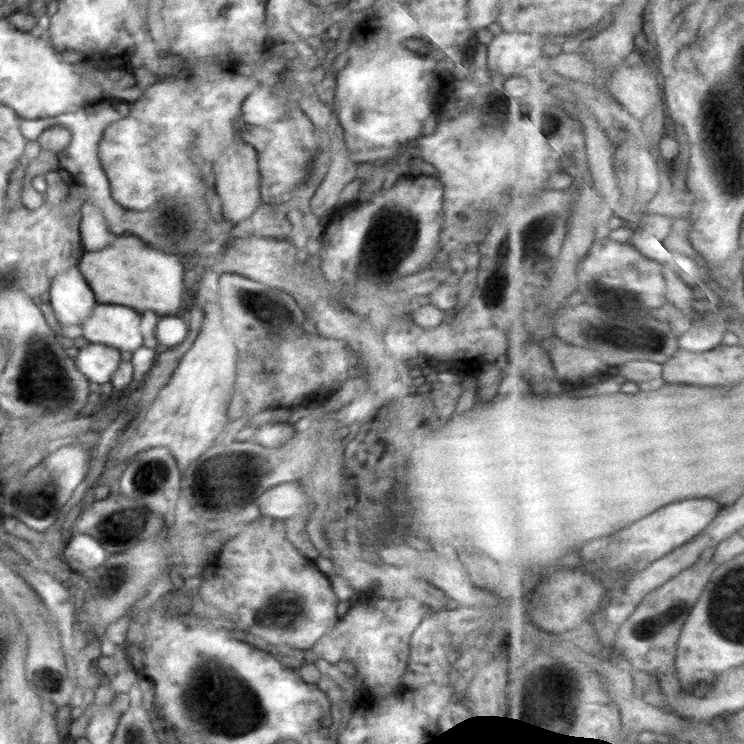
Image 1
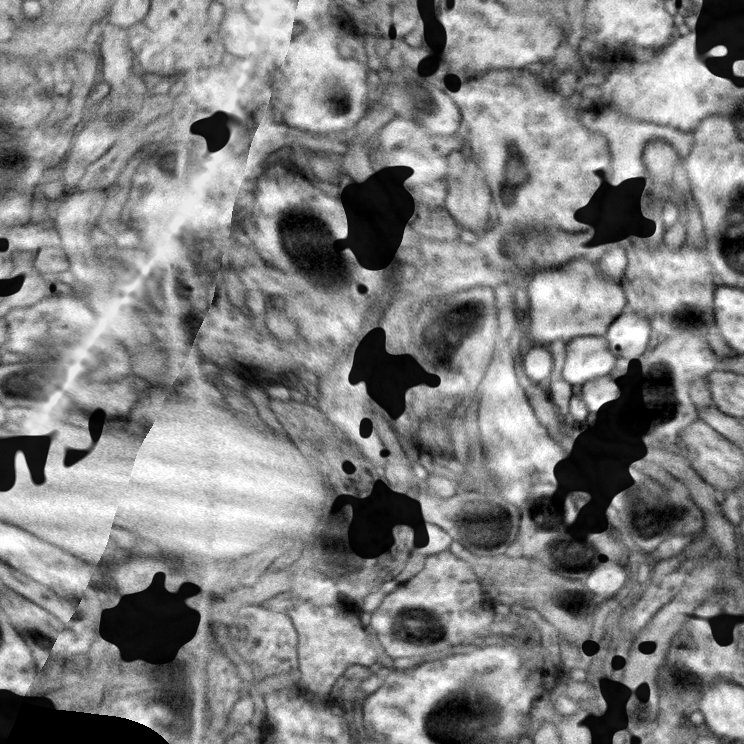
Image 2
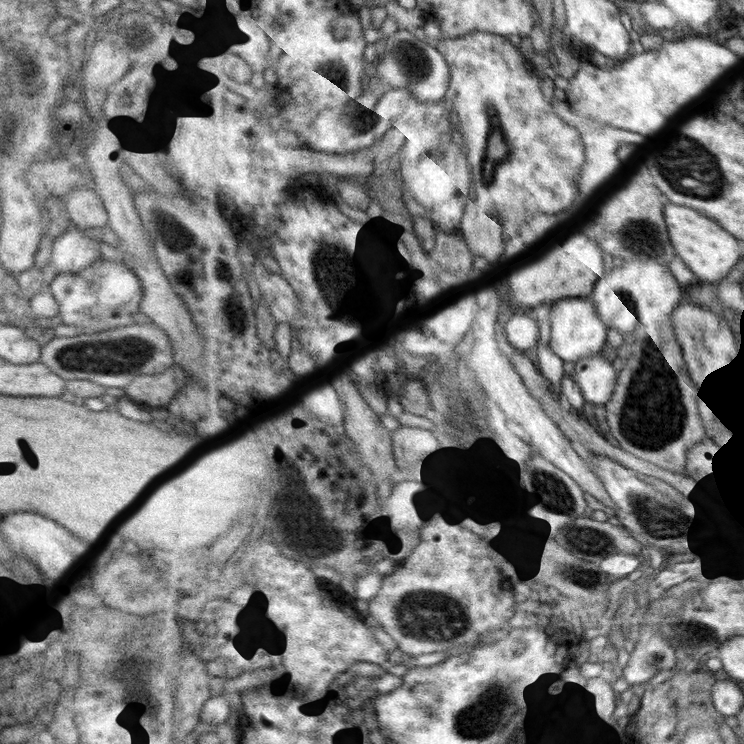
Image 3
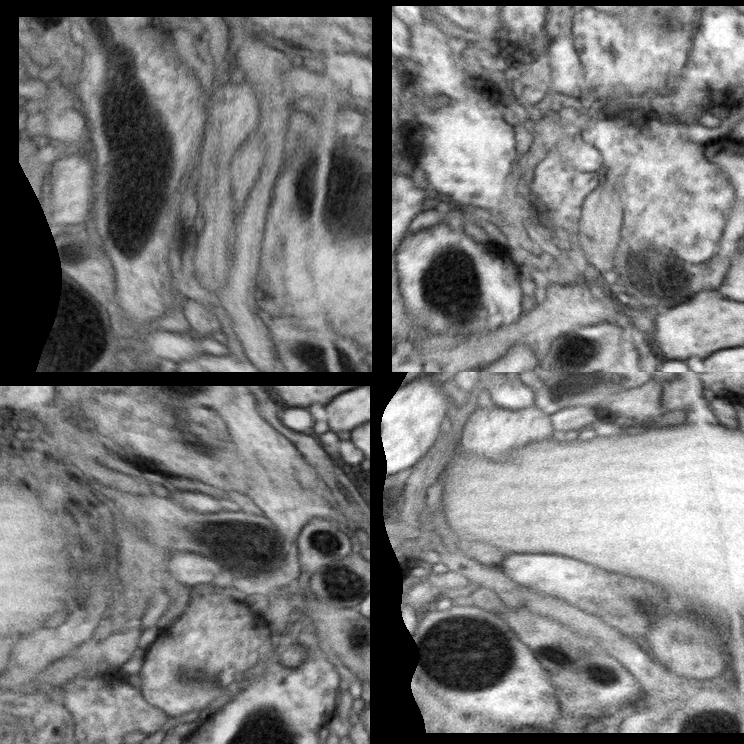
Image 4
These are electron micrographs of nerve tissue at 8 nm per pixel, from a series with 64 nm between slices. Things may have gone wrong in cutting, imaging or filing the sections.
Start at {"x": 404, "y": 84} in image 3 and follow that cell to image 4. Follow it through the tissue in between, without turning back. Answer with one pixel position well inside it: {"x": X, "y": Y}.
{"x": 586, "y": 158}

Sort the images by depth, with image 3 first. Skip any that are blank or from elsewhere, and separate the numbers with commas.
3, 2, 1, 4

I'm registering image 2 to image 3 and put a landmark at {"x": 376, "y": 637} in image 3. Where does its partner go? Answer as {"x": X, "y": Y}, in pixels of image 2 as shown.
{"x": 371, "y": 643}

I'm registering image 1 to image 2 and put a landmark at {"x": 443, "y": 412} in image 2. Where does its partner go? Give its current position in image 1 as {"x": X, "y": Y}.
{"x": 277, "y": 369}

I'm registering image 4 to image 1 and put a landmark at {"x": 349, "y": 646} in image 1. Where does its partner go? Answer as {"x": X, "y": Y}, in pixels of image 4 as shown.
{"x": 132, "y": 720}

